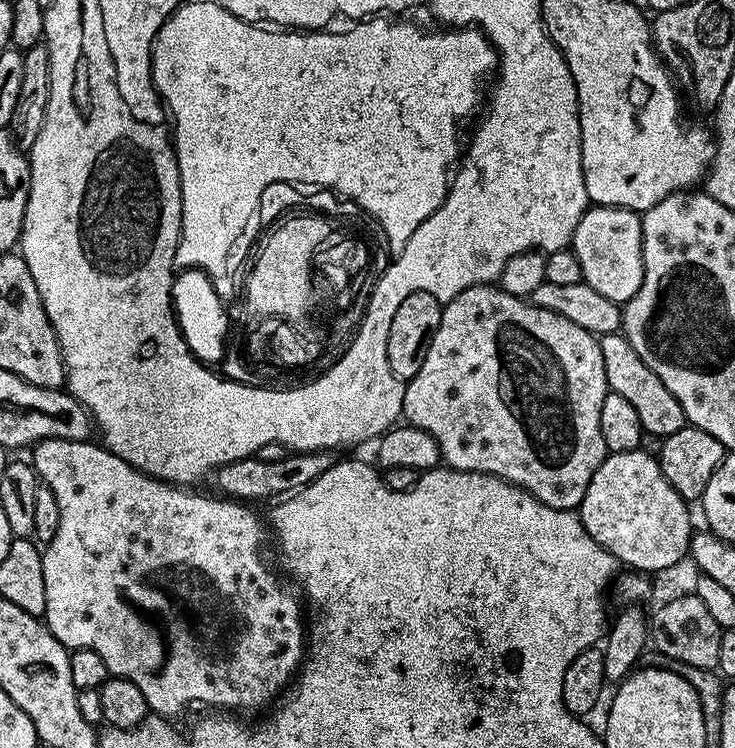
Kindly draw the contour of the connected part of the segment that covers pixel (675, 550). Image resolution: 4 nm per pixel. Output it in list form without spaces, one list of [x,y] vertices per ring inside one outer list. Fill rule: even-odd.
[[[637,450],[613,452],[604,457],[602,466],[598,466],[594,478],[590,478],[590,486],[582,498],[578,515],[590,538],[615,556],[621,565],[645,574],[655,574],[689,555],[694,527],[688,508],[689,505],[676,493],[674,486],[666,482],[659,459],[655,455],[647,456],[644,450]]]

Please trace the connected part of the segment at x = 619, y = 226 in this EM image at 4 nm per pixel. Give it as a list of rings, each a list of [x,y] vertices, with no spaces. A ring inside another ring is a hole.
[[[589,207],[572,235],[571,250],[578,258],[584,275],[583,283],[594,286],[598,294],[621,306],[628,303],[644,277],[644,247],[642,246],[642,216],[628,208]]]

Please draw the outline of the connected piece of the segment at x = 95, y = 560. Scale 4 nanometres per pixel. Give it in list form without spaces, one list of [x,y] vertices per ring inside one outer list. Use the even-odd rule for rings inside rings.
[[[41,440],[31,449],[30,463],[43,487],[51,490],[54,498],[58,498],[60,515],[58,534],[54,534],[42,552],[42,578],[46,578],[46,610],[42,617],[44,623],[65,648],[94,650],[94,654],[99,654],[102,662],[106,662],[111,675],[134,682],[134,686],[142,690],[149,709],[155,715],[176,718],[183,708],[188,708],[191,704],[209,704],[212,707],[209,709],[212,710],[241,708],[244,712],[252,712],[255,708],[267,709],[281,695],[282,690],[289,687],[306,655],[306,620],[304,624],[304,612],[300,609],[301,597],[297,589],[287,579],[279,580],[264,557],[265,521],[263,524],[248,509],[251,507],[247,503],[231,498],[215,500],[212,496],[199,496],[192,492],[196,490],[184,486],[165,484],[130,466],[99,443],[92,443],[88,440]]]

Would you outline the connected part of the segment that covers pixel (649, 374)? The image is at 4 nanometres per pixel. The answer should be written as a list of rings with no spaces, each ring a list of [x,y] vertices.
[[[611,332],[599,337],[599,342],[602,350],[602,366],[606,366],[609,392],[622,394],[622,398],[626,398],[630,406],[634,406],[634,411],[638,414],[644,431],[649,437],[663,438],[670,434],[678,434],[678,430],[686,427],[684,411],[678,398],[674,398],[674,394],[666,390],[662,378],[658,378],[658,374],[654,374],[654,370],[650,370],[650,366],[646,366],[642,358],[638,358],[638,350],[630,346],[624,335],[620,332]]]

